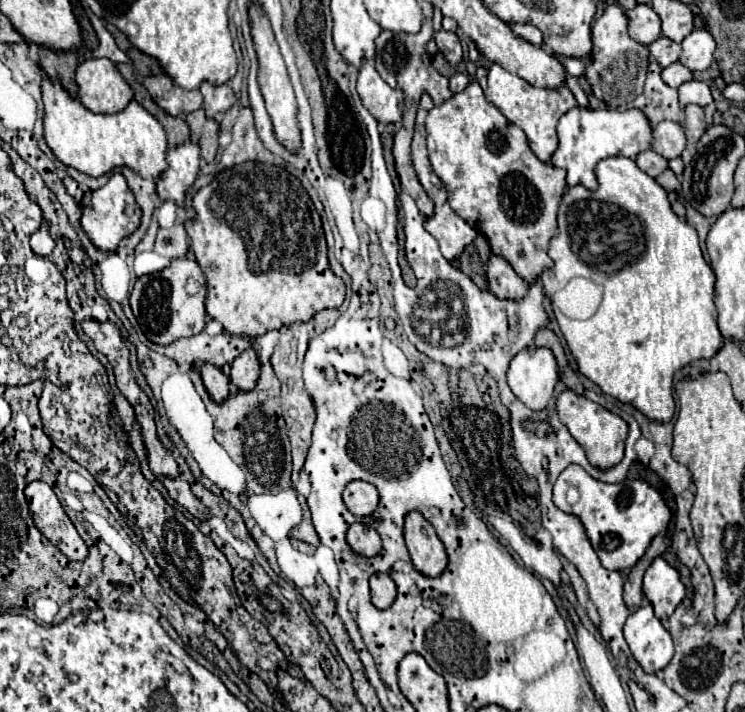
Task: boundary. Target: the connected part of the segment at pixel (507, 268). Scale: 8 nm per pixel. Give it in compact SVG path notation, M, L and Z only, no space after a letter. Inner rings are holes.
M491 256L487 264L489 290L501 300L521 300L527 296L529 286L515 274L509 262L499 256Z

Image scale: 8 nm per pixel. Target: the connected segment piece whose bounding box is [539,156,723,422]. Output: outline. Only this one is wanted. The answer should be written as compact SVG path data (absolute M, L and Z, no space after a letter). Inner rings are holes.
M623 156L605 158L597 164L595 174L599 180L599 190L589 192L583 186L573 186L565 192L559 206L559 232L549 244L549 256L555 266L545 270L539 280L547 296L555 294L555 290L565 286L575 276L599 280L603 284L605 292L601 308L589 320L571 320L555 308L559 328L569 344L577 368L605 394L613 396L615 400L629 400L629 404L649 420L669 422L675 412L672 395L675 372L693 360L713 358L723 342L723 336L717 328L717 308L713 302L715 272L701 254L697 230L675 216L665 188L661 188L655 178L639 170L633 160ZM603 232L619 232L633 242L633 248L625 250L625 254L619 256L625 262L623 268L613 274L597 270L577 256L579 244L595 240L597 236L601 238Z

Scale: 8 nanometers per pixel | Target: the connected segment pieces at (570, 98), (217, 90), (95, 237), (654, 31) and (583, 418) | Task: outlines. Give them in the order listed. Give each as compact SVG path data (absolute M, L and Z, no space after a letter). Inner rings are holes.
M493 62L489 66L487 80L489 80L487 100L491 104L495 104L511 124L519 126L525 132L527 142L529 142L529 148L533 150L533 154L541 162L549 162L551 156L553 156L553 152L557 150L557 134L555 134L555 128L557 128L559 118L565 112L569 112L571 108L577 106L575 96L569 90L569 86L561 86L561 88L537 88L537 86L531 86L527 80L519 78L517 74L507 72L497 62Z
M203 82L199 90L201 90L203 98L205 98L203 110L205 110L207 118L213 118L219 112L227 112L235 104L235 94L233 94L229 84L211 86L209 82Z
M113 174L103 188L95 190L91 202L93 202L93 208L85 208L83 210L81 226L83 226L85 234L89 236L89 240L95 244L95 248L111 252L111 250L117 248L119 240L123 240L125 236L133 234L135 228L139 226L139 218L137 218L139 206L133 202L133 196L131 196L131 192L127 188L127 182L125 182L125 178L121 174ZM129 204L135 208L135 214L133 216L127 216L125 214L125 210L127 210Z
M637 4L633 10L625 14L629 18L627 32L639 44L651 44L655 38L661 36L661 22L659 16L651 10L649 4Z
M563 390L557 396L557 414L559 414L559 420L571 432L571 436L585 450L587 460L595 468L607 470L607 468L613 468L613 466L617 466L621 462L623 448L625 448L625 438L627 438L625 420L621 420L617 414L605 410L603 406L587 400L585 396L577 396L573 390Z

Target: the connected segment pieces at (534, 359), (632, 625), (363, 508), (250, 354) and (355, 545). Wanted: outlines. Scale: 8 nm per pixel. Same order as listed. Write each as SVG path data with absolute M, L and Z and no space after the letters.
M521 350L509 364L507 382L511 392L531 410L545 410L559 380L551 350Z
M651 604L635 610L625 622L625 640L631 654L647 674L663 670L673 658L673 640L655 618Z
M353 480L345 486L343 502L351 514L363 518L363 516L369 516L375 512L377 502L379 502L379 494L373 484L363 482L363 480Z
M253 348L245 350L231 364L231 382L237 386L237 390L251 392L257 384L259 368L261 368L261 364L259 364L259 358L257 358L255 350Z
M355 522L347 530L347 544L361 556L375 556L381 550L381 538L375 528Z

